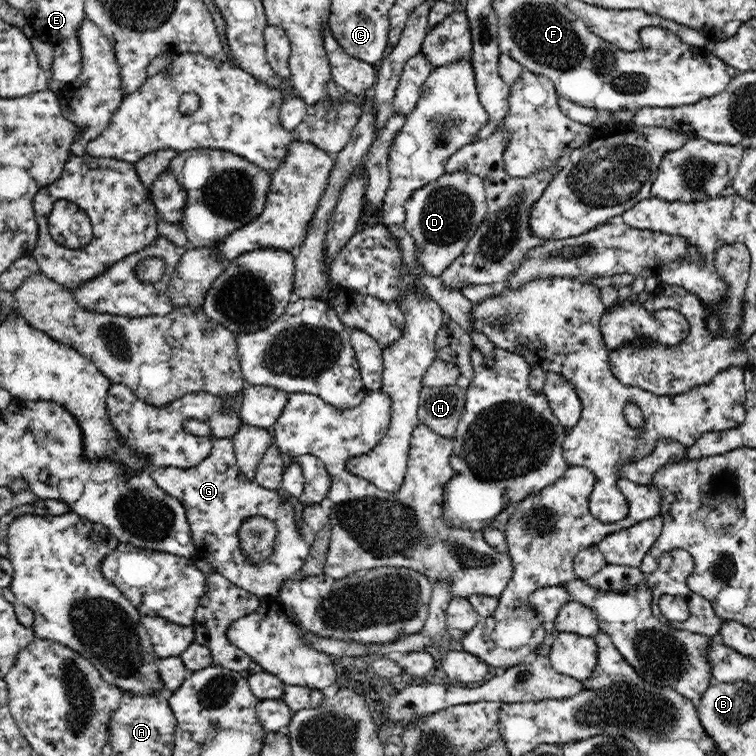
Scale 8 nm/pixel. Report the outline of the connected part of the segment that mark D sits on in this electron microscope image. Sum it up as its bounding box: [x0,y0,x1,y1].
[403,172,486,277]

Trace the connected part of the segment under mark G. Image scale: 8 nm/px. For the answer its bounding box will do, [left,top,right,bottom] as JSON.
[150,438,311,598]

